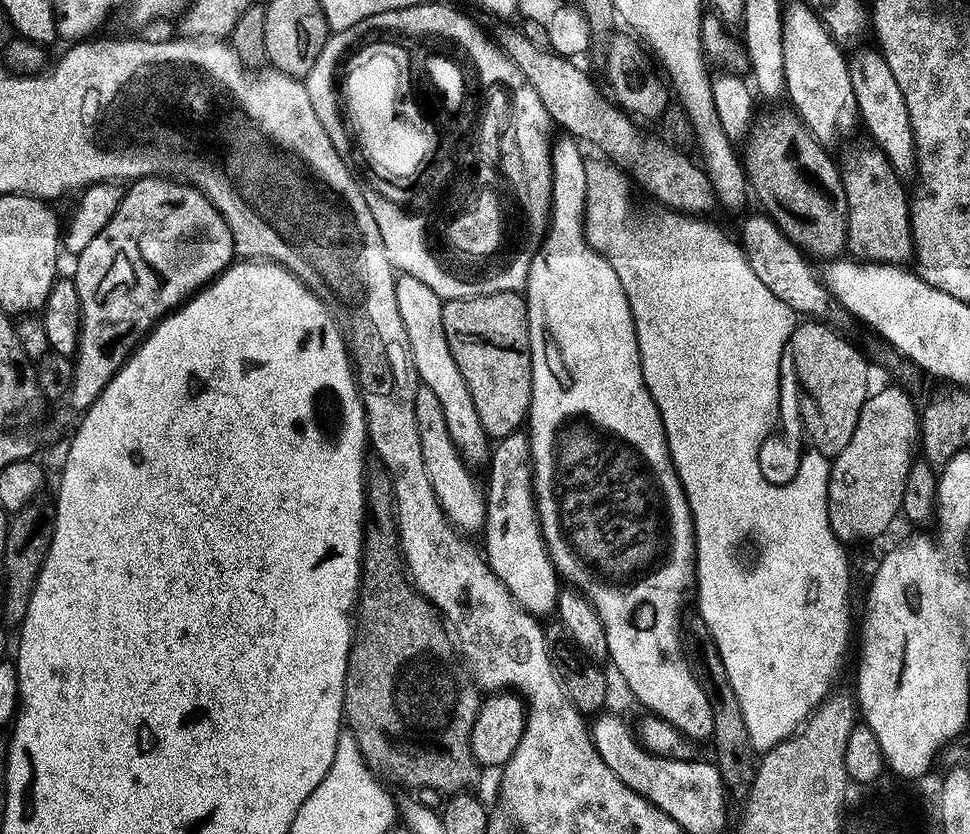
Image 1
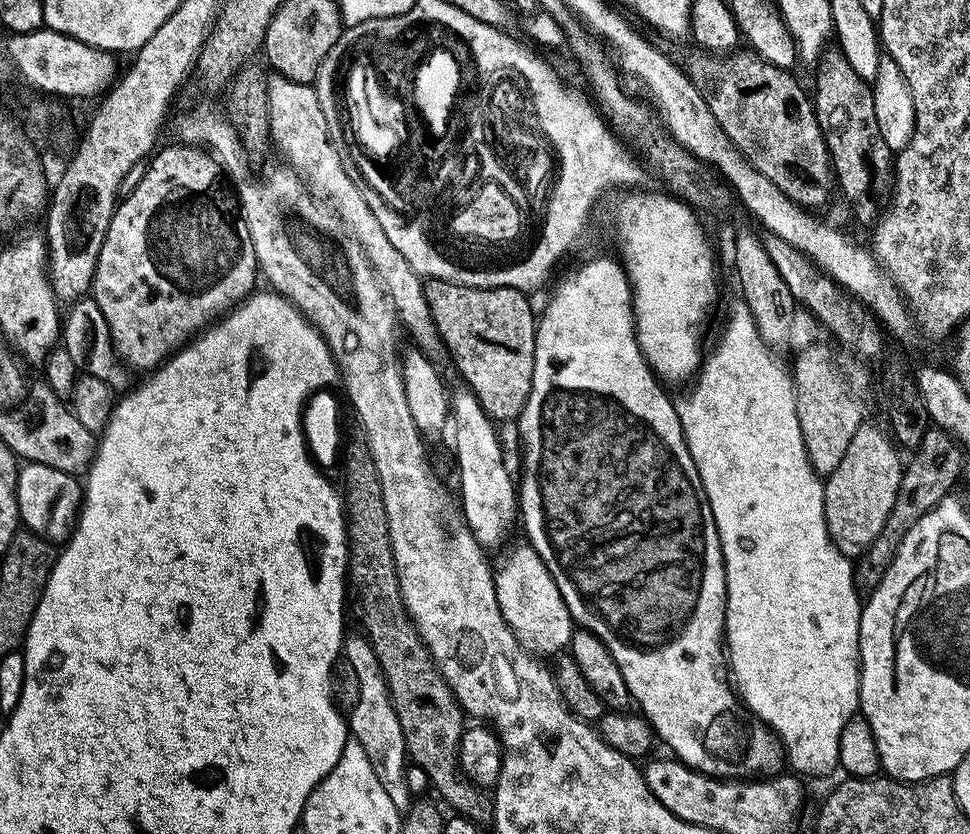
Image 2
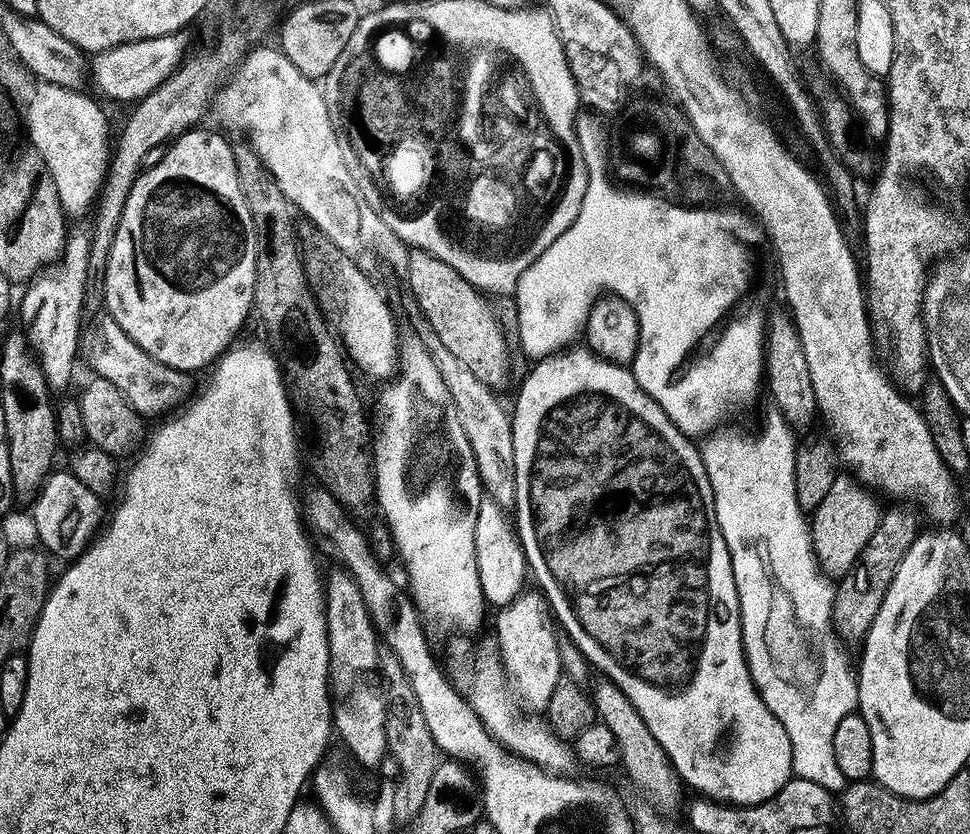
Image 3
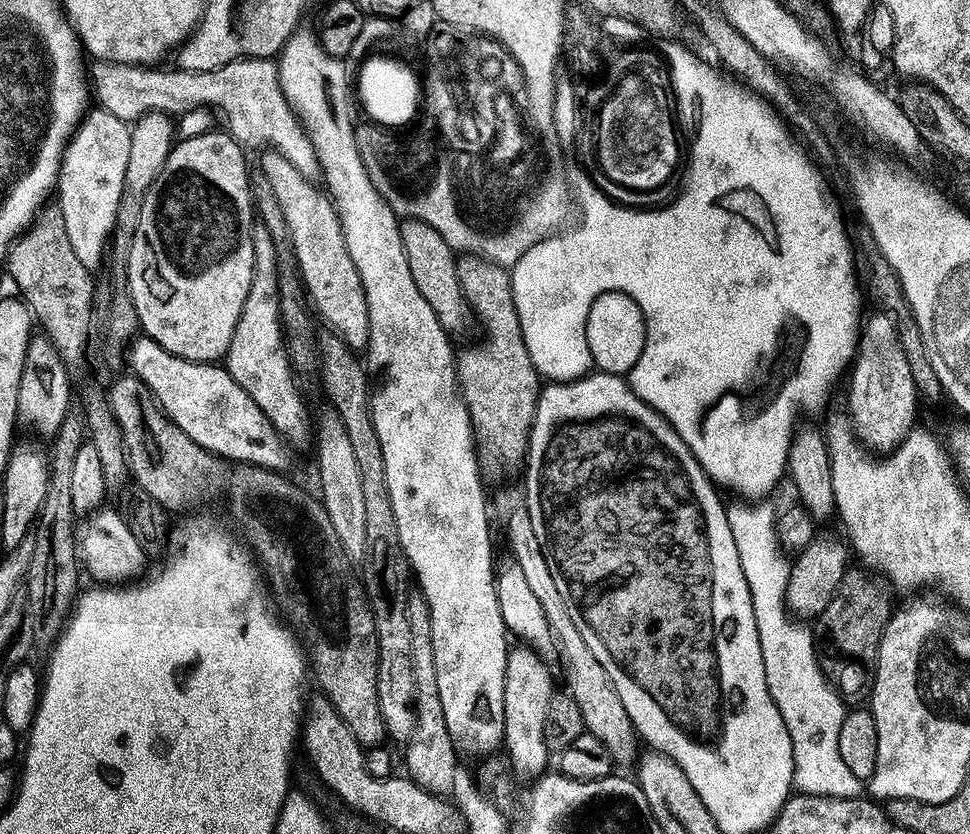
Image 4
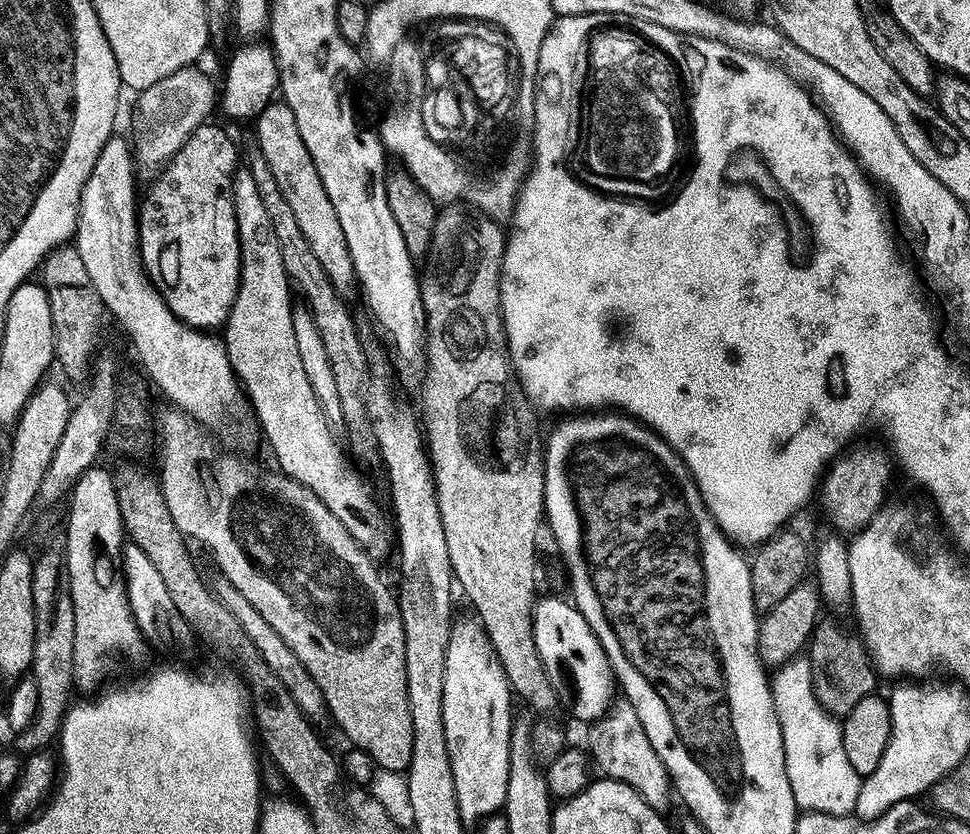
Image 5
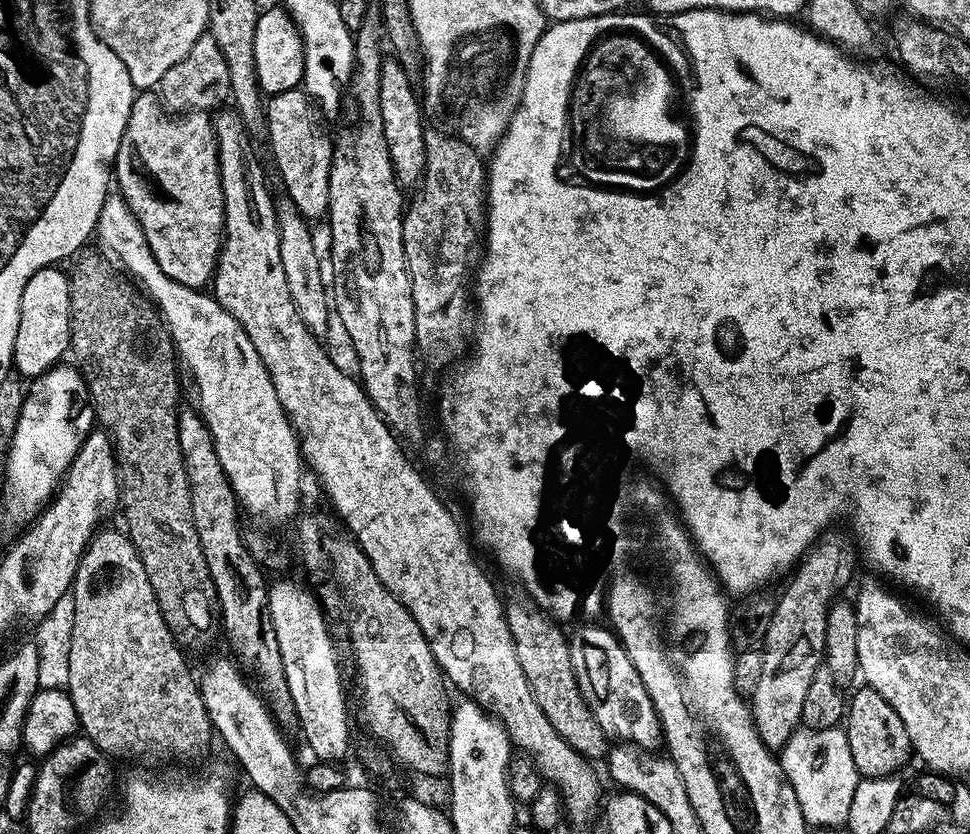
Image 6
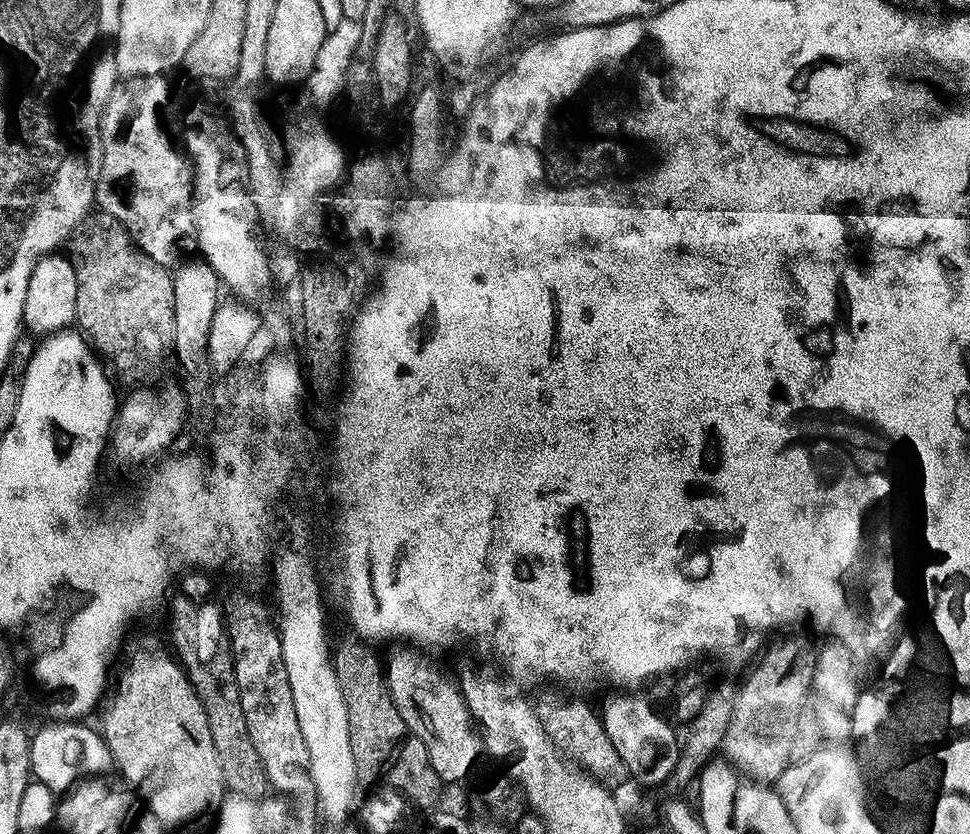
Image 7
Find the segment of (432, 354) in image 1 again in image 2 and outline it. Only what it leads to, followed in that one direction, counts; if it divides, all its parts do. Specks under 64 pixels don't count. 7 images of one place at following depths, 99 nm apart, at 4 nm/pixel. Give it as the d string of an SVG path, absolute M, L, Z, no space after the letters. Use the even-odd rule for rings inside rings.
M471 391L451 393L450 432L452 428L452 448L456 451L456 468L460 471L460 505L464 521L481 548L491 550L504 540L504 527L508 519L518 512L518 488L514 476L504 465L504 452L496 437L493 421L482 410L482 406Z

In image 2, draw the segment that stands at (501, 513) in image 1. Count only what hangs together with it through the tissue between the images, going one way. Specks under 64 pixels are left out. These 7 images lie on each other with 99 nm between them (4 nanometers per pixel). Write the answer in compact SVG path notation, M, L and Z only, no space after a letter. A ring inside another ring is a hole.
M521 542L516 544L494 568L496 577L496 597L502 610L502 618L510 626L529 652L540 658L549 658L555 652L560 652L572 643L574 621L570 610L566 610L566 602L562 602L562 594L558 594L558 586L554 586L554 578L550 578L550 570L531 544Z

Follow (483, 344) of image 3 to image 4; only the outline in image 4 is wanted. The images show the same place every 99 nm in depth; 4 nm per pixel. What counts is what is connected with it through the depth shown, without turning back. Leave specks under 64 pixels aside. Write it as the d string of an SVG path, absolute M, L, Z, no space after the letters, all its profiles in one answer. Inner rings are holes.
M401 219L399 225L406 266L410 266L410 278L414 278L418 294L422 294L426 302L430 302L430 310L434 310L445 332L455 334L466 331L468 323L473 323L474 317L456 277L456 260L451 246L443 240L437 230L424 221Z

